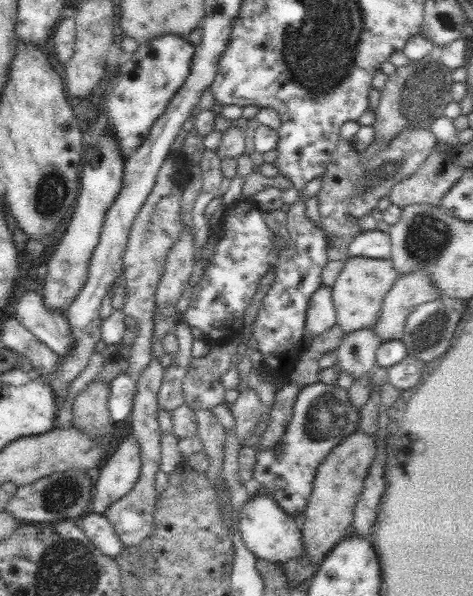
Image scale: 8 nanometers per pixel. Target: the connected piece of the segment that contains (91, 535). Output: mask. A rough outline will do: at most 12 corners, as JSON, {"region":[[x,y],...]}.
{"region":[[85,513],[82,531],[115,557],[125,547],[104,514]]}

